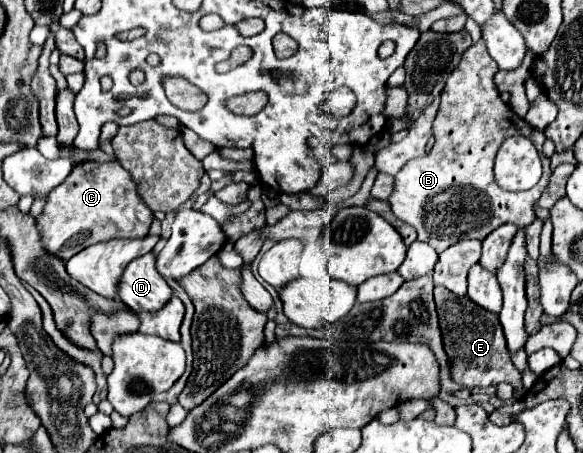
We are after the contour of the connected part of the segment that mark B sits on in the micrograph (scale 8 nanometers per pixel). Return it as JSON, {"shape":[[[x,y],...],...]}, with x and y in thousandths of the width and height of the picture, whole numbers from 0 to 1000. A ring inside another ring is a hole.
{"shape":[[[828,84],[798,110],[787,146],[774,159],[756,203],[756,234],[743,265],[743,331],[695,362],[678,389],[678,419],[667,437],[674,472],[705,494],[715,508],[715,530],[739,539],[750,556],[767,552],[794,525],[828,530],[870,490],[901,503],[918,486],[914,455],[945,393],[942,349],[928,336],[935,296],[928,287],[914,291],[911,278],[856,216],[846,181],[852,155],[846,128],[835,119],[835,102],[828,102]],[[901,291],[907,291],[904,305],[911,305],[931,344],[931,393],[904,424],[866,424],[846,393],[849,340],[863,309]]]}

